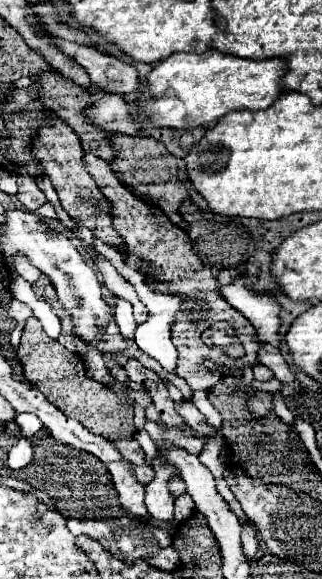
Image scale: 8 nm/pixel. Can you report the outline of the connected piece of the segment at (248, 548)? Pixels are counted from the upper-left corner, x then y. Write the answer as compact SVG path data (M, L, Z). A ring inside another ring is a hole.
M250 521L242 529L242 547L244 547L244 555L248 555L248 563L250 563L256 557L256 551L258 551L258 541L254 537Z

